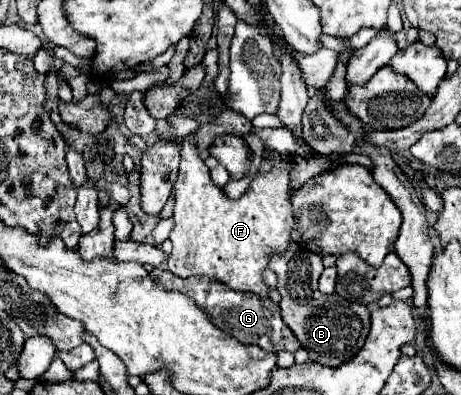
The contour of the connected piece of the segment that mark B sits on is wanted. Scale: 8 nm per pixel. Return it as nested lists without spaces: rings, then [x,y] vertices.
[[[291,242],[289,250],[281,256],[275,256],[269,262],[269,268],[277,274],[279,284],[277,290],[281,292],[281,316],[283,322],[293,330],[301,346],[309,352],[313,362],[323,366],[337,368],[339,364],[349,362],[365,344],[369,334],[369,310],[359,302],[347,302],[337,294],[323,296],[317,288],[317,280],[323,272],[321,256],[299,248],[299,244]]]

